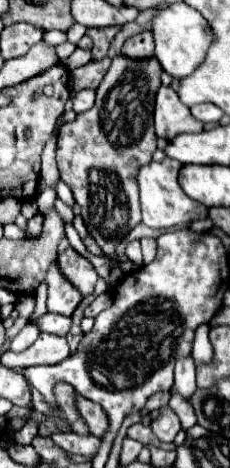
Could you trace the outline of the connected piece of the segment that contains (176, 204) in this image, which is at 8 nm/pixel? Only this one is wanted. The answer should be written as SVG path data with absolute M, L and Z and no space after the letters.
M165 158L163 162L151 162L141 168L137 182L141 190L141 210L143 210L143 224L157 230L173 230L179 226L187 226L189 222L207 218L207 208L197 200L189 198L177 182L181 162L173 158Z

